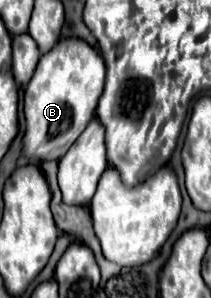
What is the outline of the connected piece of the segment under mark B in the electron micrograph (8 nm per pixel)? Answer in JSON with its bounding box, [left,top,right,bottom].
[23,38,105,160]

